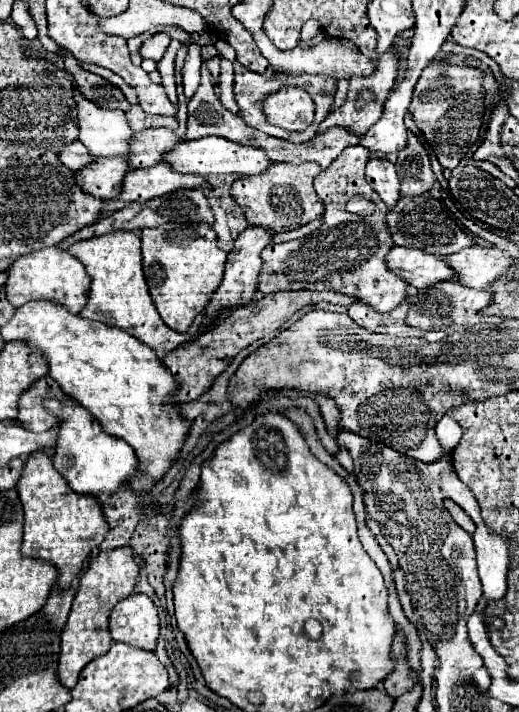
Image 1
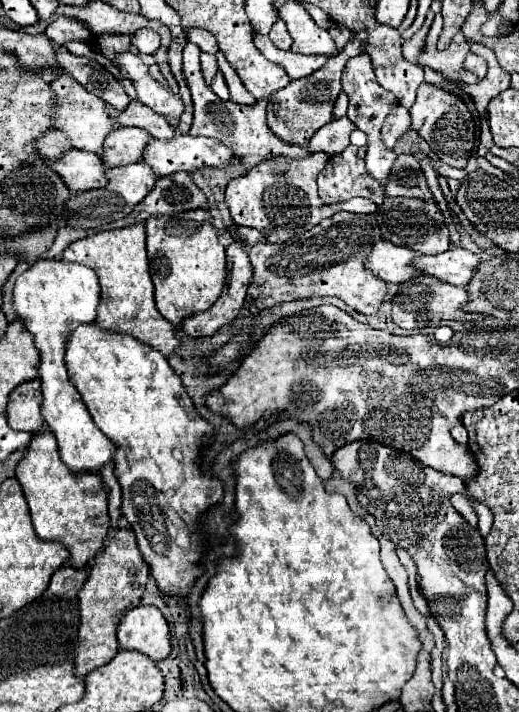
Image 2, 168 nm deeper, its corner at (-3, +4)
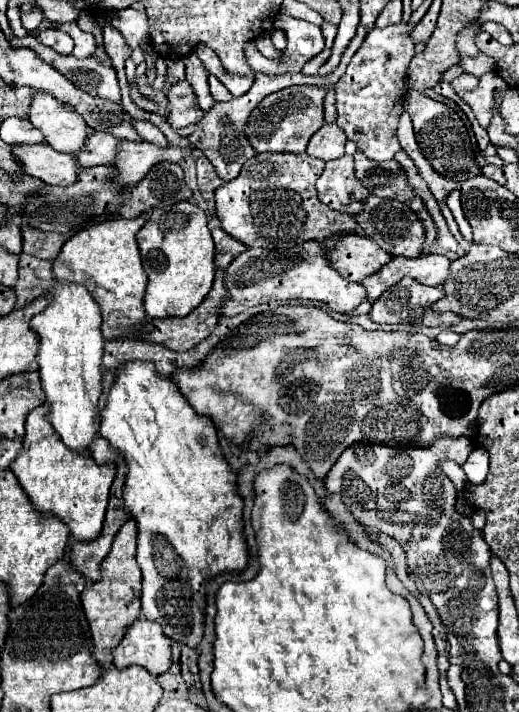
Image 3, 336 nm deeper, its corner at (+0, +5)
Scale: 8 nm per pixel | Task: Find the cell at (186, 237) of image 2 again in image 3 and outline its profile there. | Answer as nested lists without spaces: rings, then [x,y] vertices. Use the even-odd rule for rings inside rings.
[[[178,202],[170,210],[154,208],[148,222],[136,234],[144,270],[148,274],[148,288],[144,296],[144,310],[150,318],[186,316],[212,288],[214,282],[214,240],[208,230],[204,210],[194,202]]]

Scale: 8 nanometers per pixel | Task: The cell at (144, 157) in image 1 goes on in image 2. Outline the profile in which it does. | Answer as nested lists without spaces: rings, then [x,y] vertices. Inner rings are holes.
[[[117,127],[113,129],[103,145],[101,161],[105,167],[119,167],[137,163],[141,159],[143,147],[149,143],[151,135],[137,127]]]

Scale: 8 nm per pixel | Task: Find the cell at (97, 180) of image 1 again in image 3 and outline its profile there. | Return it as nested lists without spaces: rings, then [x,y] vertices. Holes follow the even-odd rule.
[[[18,144],[14,146],[14,156],[18,156],[22,170],[34,178],[40,178],[52,186],[70,186],[78,178],[82,166],[74,154],[58,152],[50,144]]]

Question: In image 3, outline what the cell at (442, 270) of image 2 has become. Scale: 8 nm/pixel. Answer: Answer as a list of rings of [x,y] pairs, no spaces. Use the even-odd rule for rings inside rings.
[[[426,254],[418,258],[392,258],[386,268],[368,276],[362,286],[368,290],[368,300],[376,300],[384,290],[402,280],[404,276],[412,276],[426,286],[442,286],[450,274],[450,258],[444,254]]]

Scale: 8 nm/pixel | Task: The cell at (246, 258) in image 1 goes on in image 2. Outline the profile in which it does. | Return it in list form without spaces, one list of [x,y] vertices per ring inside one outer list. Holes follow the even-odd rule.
[[[233,241],[227,247],[227,281],[225,281],[225,289],[223,289],[221,297],[207,311],[185,317],[181,321],[181,325],[179,325],[179,329],[183,329],[189,337],[209,337],[209,335],[215,335],[223,325],[229,325],[241,313],[241,309],[243,309],[245,291],[247,291],[247,285],[251,281],[251,275],[253,275],[253,269],[249,265],[247,247],[243,247],[239,241]]]

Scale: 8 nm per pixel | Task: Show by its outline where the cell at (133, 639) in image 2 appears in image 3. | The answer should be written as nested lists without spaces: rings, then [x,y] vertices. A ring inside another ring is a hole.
[[[146,618],[134,620],[112,652],[114,666],[126,668],[130,664],[138,664],[154,676],[164,674],[170,668],[170,654],[172,640],[162,632],[158,622]]]

